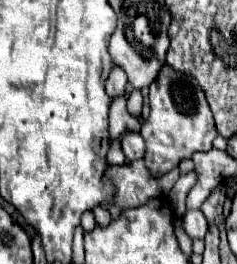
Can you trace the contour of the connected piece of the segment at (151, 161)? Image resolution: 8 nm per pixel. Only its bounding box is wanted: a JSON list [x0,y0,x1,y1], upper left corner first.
[142,64,218,178]

